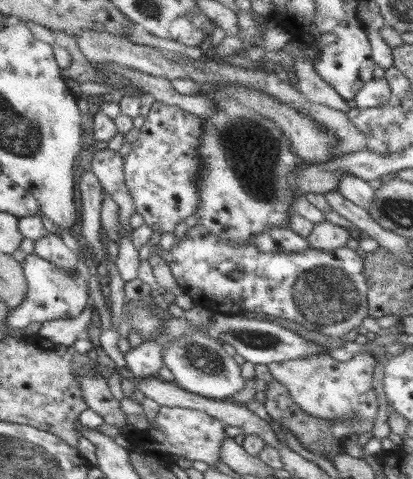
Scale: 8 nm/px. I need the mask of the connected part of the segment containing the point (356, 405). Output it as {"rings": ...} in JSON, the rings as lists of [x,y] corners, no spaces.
{"rings":[[[322,353],[321,355],[308,355],[294,360],[285,360],[284,362],[272,362],[268,365],[273,378],[280,384],[283,384],[290,393],[290,398],[294,404],[306,412],[308,416],[320,418],[320,420],[334,420],[337,424],[330,426],[330,432],[336,440],[346,440],[352,434],[364,434],[372,431],[378,412],[378,398],[372,385],[372,376],[374,376],[374,367],[376,359],[370,353],[355,353],[352,359],[348,361],[338,361],[331,355]]]}

